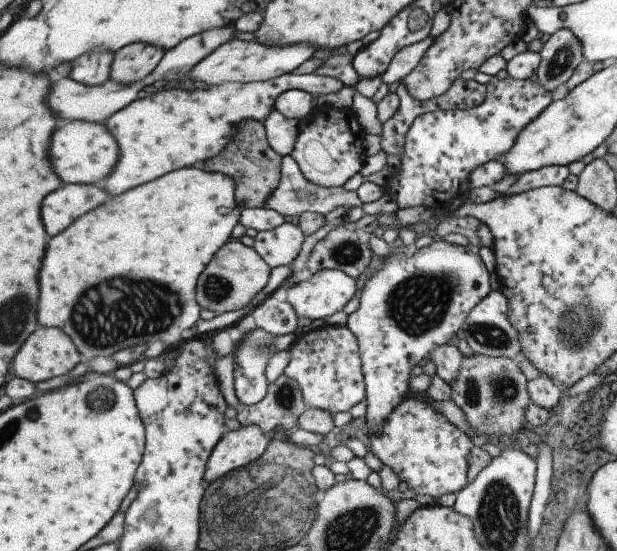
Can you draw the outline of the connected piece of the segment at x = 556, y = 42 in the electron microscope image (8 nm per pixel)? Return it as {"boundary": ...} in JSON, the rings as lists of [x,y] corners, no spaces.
{"boundary":[[[561,28],[552,33],[539,52],[536,79],[539,85],[552,92],[565,83],[583,61],[580,43],[570,30]]]}

